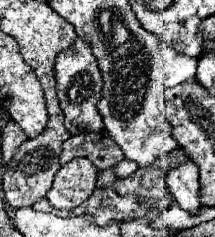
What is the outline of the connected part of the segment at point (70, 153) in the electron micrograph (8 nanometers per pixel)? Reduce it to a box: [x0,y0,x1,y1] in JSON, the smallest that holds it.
[60,130,124,170]

